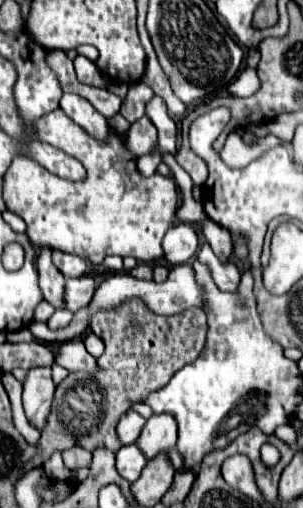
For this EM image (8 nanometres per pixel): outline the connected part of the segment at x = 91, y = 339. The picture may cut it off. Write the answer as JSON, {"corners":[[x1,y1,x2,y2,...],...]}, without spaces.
{"corners":[[89,333,89,335,85,337,85,347,87,347,87,351,89,351,93,357,101,357,101,355,103,355,103,341,101,341,97,335,93,335,93,333]]}

